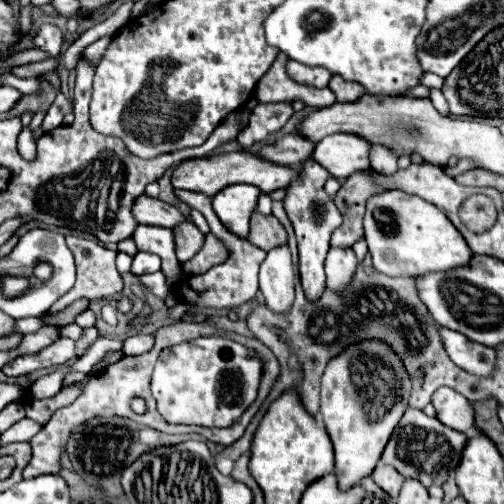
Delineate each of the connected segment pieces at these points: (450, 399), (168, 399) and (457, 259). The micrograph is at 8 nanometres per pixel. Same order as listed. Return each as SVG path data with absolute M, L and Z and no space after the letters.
M438 388L432 396L432 404L438 412L438 420L448 428L458 432L468 432L474 428L472 404L452 388Z
M224 336L198 338L196 342L166 348L160 354L152 374L152 396L158 412L170 424L226 428L240 420L242 412L256 400L262 372L262 356L240 342Z
M400 190L380 192L366 200L364 232L374 268L388 276L416 278L428 272L446 272L456 266L466 266L472 258L472 250L462 234L434 204Z

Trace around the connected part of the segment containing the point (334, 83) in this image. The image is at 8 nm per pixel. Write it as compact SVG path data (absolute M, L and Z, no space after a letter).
M332 76L328 88L336 94L336 102L340 102L340 104L344 104L344 102L356 102L364 94L364 88L360 84L346 82L340 76Z

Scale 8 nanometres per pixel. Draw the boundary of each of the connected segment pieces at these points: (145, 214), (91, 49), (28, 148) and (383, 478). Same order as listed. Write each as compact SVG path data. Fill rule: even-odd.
M140 196L134 202L132 214L140 224L150 224L150 226L164 226L164 228L176 228L178 224L186 222L184 214L176 208L170 206L158 198L150 196Z
M114 36L103 37L90 44L90 46L84 50L83 58L85 58L91 65L97 66L106 51L106 48L112 41L112 38L114 38Z
M24 128L20 132L20 136L18 136L18 152L26 160L34 160L34 156L36 156L36 144L32 140L32 130L30 128Z
M378 464L376 470L372 472L372 480L374 480L390 498L396 498L398 492L400 492L400 488L402 488L402 480L404 480L404 478L402 478L394 468L390 468L390 466L386 466L386 464Z

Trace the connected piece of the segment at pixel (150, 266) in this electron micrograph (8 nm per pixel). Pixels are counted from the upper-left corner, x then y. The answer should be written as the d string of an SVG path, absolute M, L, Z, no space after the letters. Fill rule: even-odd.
M138 252L134 256L132 268L130 268L130 272L136 276L148 274L148 272L158 272L158 270L160 270L160 258L154 254L148 254L148 252Z

